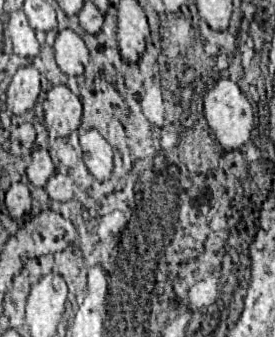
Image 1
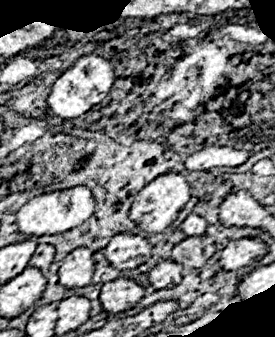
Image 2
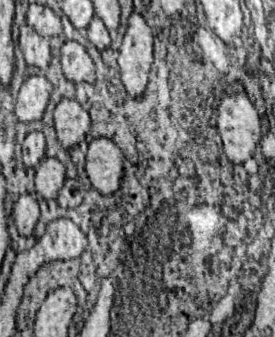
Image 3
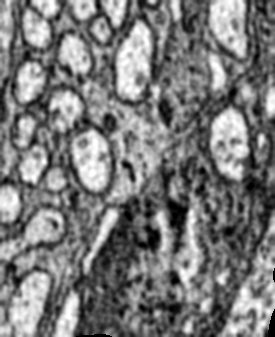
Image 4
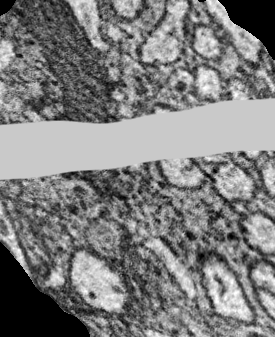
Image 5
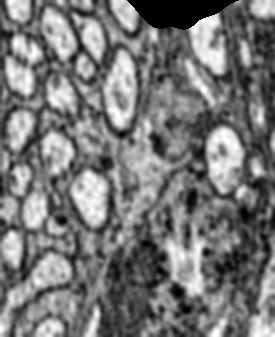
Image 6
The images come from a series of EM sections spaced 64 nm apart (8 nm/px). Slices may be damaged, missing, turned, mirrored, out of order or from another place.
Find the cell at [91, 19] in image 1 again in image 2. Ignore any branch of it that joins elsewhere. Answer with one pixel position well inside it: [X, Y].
[45, 254]

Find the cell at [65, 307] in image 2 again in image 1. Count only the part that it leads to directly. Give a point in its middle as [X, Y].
[25, 44]

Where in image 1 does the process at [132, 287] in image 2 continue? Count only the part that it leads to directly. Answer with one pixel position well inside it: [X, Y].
[24, 91]

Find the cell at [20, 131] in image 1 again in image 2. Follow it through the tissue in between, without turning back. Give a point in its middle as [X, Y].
[166, 274]

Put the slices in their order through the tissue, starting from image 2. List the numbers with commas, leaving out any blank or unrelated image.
2, 4, 6, 3, 5, 1

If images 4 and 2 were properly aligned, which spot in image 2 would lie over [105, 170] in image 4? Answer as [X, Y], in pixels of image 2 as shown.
[160, 187]

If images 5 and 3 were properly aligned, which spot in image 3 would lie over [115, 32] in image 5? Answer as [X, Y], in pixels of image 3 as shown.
[88, 286]

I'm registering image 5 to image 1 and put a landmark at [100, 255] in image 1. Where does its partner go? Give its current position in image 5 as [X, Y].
[113, 64]

